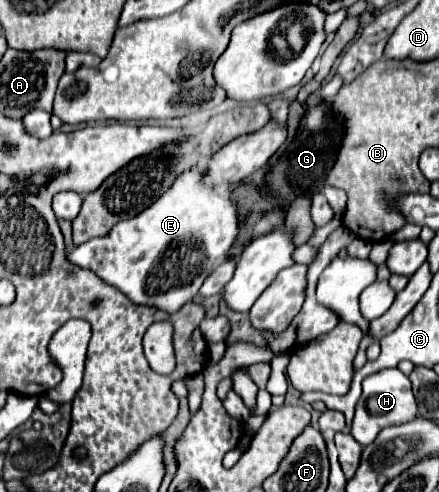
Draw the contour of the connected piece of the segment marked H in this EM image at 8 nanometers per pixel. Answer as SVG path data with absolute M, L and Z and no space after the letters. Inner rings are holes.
M387 368L387 370L379 370L377 374L371 374L365 378L363 394L361 394L357 408L355 408L351 434L359 444L365 446L375 440L379 430L387 428L391 424L395 426L395 424L411 422L415 418L417 418L417 404L415 404L413 392L411 392L409 378L399 368Z

